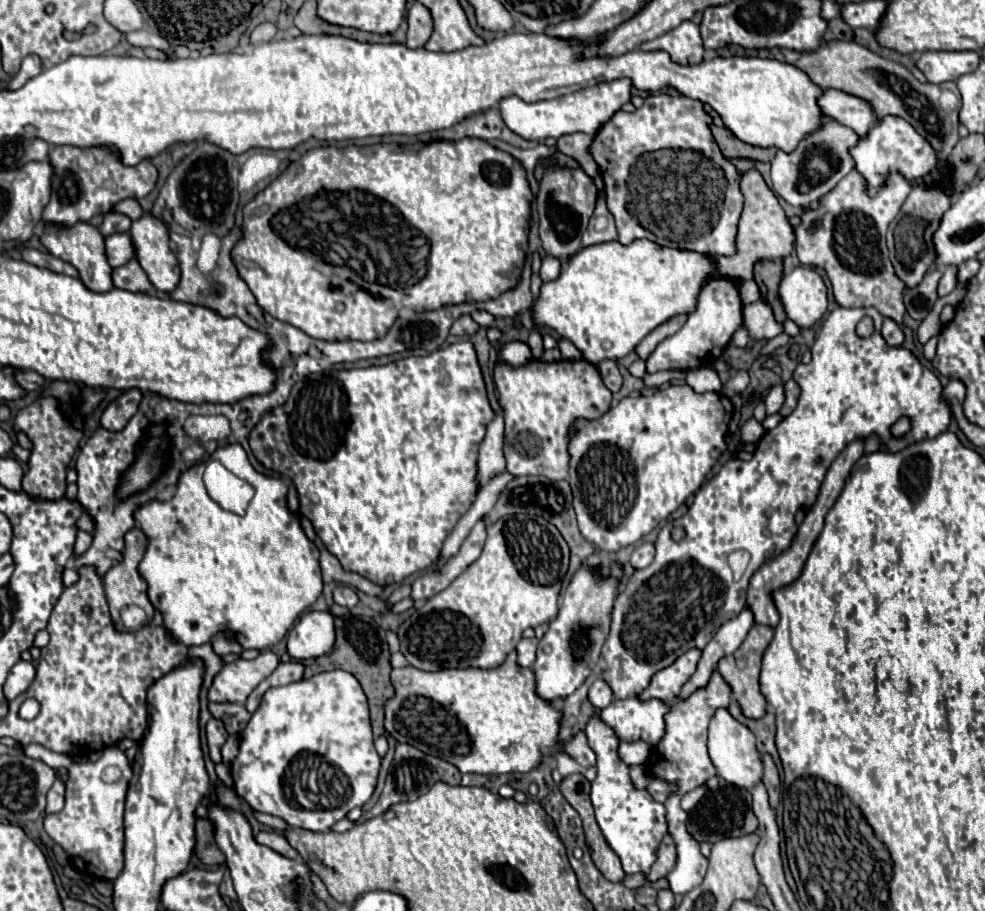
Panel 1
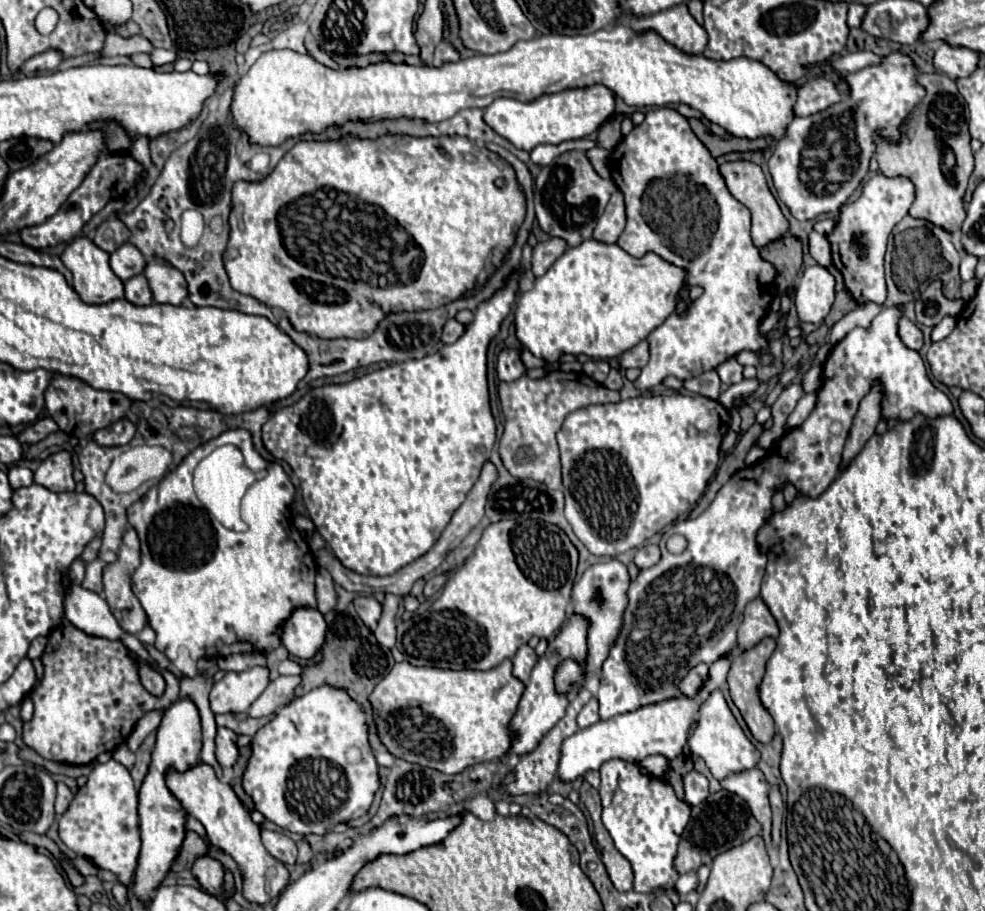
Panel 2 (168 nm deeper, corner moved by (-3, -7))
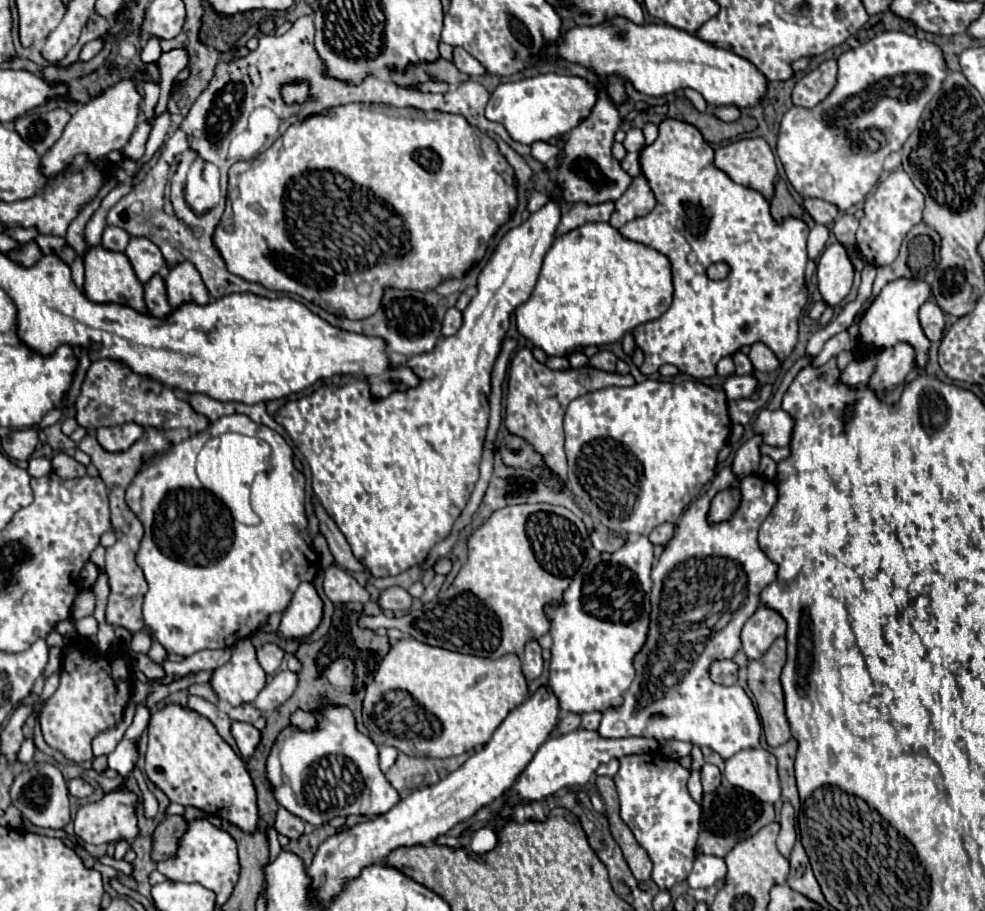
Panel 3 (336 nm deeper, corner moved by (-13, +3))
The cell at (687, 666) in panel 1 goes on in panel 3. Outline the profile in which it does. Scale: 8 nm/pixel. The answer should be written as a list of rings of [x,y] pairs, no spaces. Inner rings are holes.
[[[719,660],[719,662],[711,664],[709,672],[711,672],[713,682],[723,684],[723,686],[731,686],[731,684],[737,684],[739,666],[733,660]]]

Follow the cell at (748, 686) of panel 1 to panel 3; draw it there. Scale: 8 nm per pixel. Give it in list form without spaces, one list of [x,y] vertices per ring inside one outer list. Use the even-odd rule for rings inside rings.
[[[777,638],[773,642],[773,646],[767,650],[767,654],[759,660],[751,660],[749,662],[749,674],[747,674],[747,684],[757,700],[757,712],[761,716],[761,724],[763,724],[763,732],[765,732],[765,738],[767,738],[767,744],[771,748],[775,746],[781,746],[785,744],[789,738],[791,738],[791,732],[789,732],[789,722],[787,722],[787,716],[785,716],[785,704],[783,704],[783,688],[781,688],[781,670],[785,666],[785,660],[787,660],[787,652],[785,652],[785,638]]]

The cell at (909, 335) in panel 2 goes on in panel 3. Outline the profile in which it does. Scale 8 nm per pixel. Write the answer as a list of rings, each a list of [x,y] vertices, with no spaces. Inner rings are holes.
[[[933,300],[925,302],[925,304],[921,306],[921,310],[919,310],[919,320],[921,320],[921,326],[923,326],[925,336],[927,336],[931,342],[943,338],[945,314],[943,314],[943,310],[937,306],[937,302],[933,302]]]

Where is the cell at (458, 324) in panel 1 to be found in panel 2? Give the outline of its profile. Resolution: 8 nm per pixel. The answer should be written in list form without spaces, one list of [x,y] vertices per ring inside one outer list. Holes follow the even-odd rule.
[[[455,318],[453,320],[449,320],[447,324],[445,324],[445,328],[443,328],[443,342],[445,344],[453,344],[455,340],[459,340],[459,336],[463,336],[463,332],[465,332],[465,324],[461,324],[461,322],[457,322]]]

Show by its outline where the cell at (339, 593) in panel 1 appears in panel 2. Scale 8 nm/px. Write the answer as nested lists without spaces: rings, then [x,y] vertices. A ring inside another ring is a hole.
[[[357,596],[357,598],[353,600],[353,606],[355,606],[357,614],[363,618],[363,622],[365,622],[371,630],[375,630],[377,620],[379,620],[379,616],[381,616],[381,604],[379,604],[375,598],[371,598],[371,596]]]

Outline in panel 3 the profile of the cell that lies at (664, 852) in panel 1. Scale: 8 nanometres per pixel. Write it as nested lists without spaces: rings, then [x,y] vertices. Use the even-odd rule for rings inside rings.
[[[723,784],[717,792],[703,796],[703,816],[701,816],[701,832],[697,842],[697,852],[701,854],[715,854],[725,856],[737,842],[753,836],[763,826],[771,824],[775,820],[775,810],[771,804],[759,802],[749,792],[731,788],[729,784]]]

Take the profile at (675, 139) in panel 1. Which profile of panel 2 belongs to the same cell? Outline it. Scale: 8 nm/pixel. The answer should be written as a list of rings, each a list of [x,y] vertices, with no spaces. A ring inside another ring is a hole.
[[[673,108],[651,110],[647,112],[645,120],[615,146],[611,156],[611,176],[617,188],[623,192],[627,214],[627,226],[617,244],[637,258],[645,252],[659,254],[663,260],[687,270],[687,286],[699,284],[705,290],[703,296],[689,308],[685,318],[671,314],[659,328],[649,334],[647,340],[651,346],[651,358],[649,364],[641,370],[641,376],[633,382],[635,388],[649,390],[661,384],[667,376],[675,376],[679,380],[695,378],[707,370],[717,368],[721,362],[733,358],[741,350],[761,352],[765,364],[769,364],[771,356],[767,354],[767,342],[757,328],[775,294],[775,268],[761,260],[759,250],[753,246],[749,236],[749,210],[739,200],[735,200],[735,196],[731,196],[723,176],[719,176],[717,160],[707,152],[707,146],[695,136],[695,132],[691,132],[689,120]],[[677,166],[691,166],[691,172],[681,172]]]

